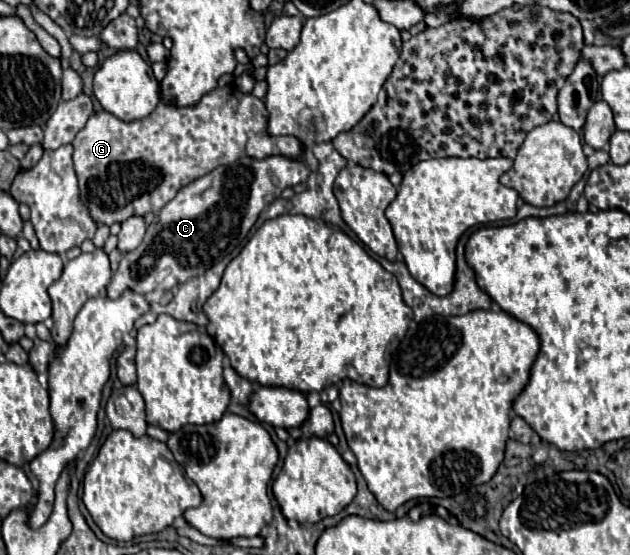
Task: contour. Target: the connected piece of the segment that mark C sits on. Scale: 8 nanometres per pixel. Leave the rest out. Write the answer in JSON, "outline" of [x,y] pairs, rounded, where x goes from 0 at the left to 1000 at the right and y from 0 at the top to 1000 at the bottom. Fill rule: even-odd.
{"outline":[[[430,279],[421,286],[386,283],[363,301],[344,301],[310,323],[252,380],[246,398],[233,409],[227,438],[195,459],[189,485],[179,492],[179,503],[167,521],[167,535],[186,539],[198,521],[227,532],[240,524],[265,524],[325,492],[389,434],[417,373],[443,359],[452,337],[481,330],[487,319],[490,301],[481,286]]]}

